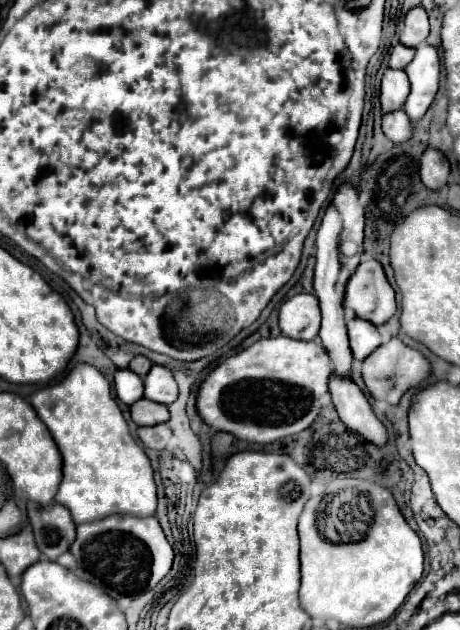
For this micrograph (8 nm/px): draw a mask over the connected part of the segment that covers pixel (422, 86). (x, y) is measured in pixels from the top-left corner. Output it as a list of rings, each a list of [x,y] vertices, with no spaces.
[[[422,43],[416,49],[416,57],[404,71],[410,79],[410,95],[406,99],[404,111],[408,113],[410,121],[416,123],[418,119],[424,117],[438,91],[440,61],[436,47],[430,43]]]

